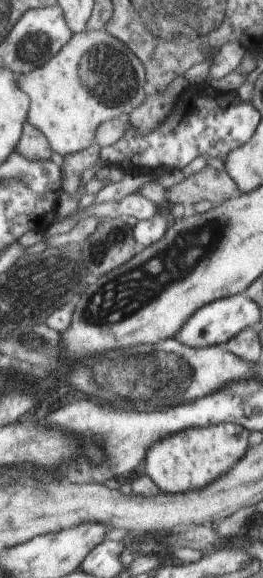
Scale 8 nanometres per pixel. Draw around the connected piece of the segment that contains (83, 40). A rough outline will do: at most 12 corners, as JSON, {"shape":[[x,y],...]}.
{"shape":[[108,28],[20,76],[64,157],[147,105],[144,62]]}

